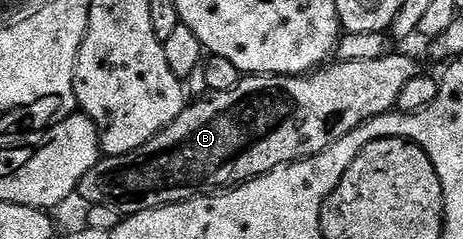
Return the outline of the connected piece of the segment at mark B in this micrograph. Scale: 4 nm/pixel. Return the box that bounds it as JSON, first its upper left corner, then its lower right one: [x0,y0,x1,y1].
[77,51,417,213]

